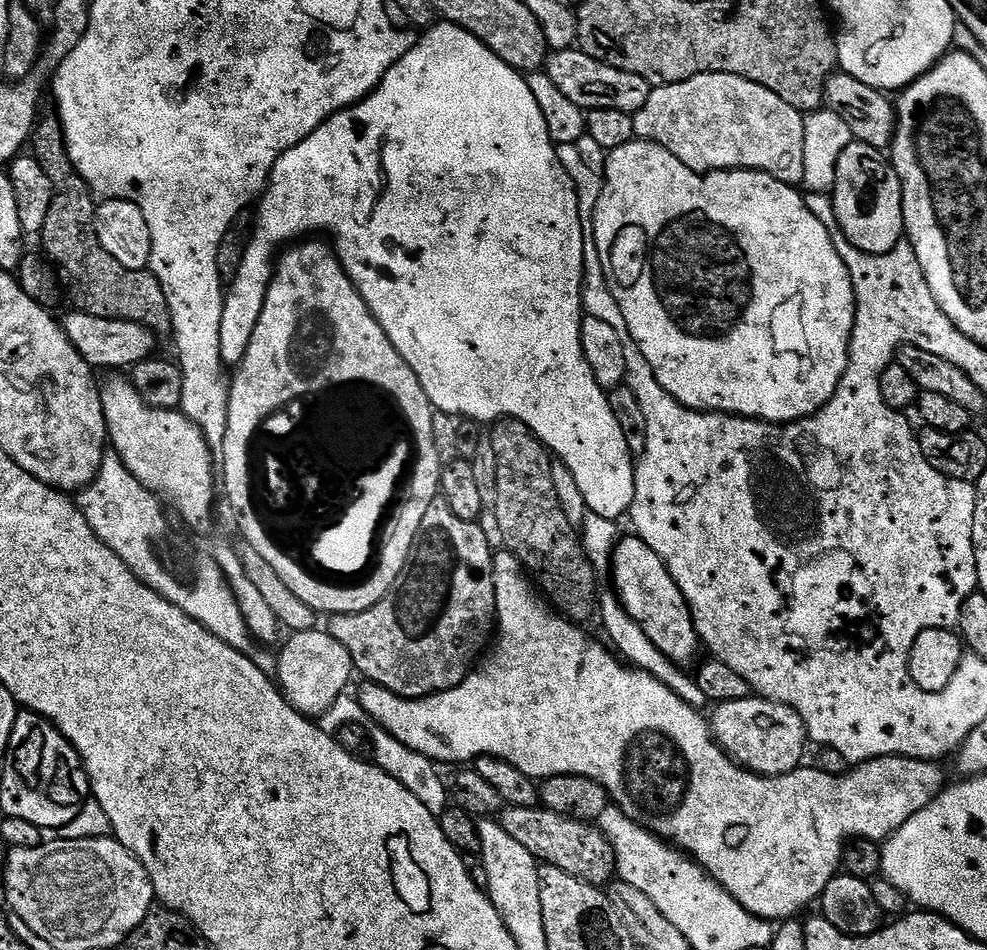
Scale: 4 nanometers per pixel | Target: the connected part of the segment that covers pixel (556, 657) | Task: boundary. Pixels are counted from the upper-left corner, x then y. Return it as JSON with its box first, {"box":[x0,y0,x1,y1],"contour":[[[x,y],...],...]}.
{"box":[358,550,946,922],"contour":[[[500,550],[493,555],[492,581],[494,582],[496,628],[498,631],[495,633],[494,643],[491,645],[490,651],[479,661],[478,667],[468,673],[462,683],[445,692],[439,692],[433,696],[423,696],[421,700],[407,700],[382,686],[364,682],[361,683],[360,692],[358,691],[358,699],[362,710],[366,710],[366,714],[370,714],[370,718],[381,724],[390,735],[398,738],[398,742],[402,742],[402,746],[410,746],[410,750],[435,760],[437,765],[440,766],[445,766],[444,764],[464,766],[467,765],[464,764],[467,760],[472,762],[481,756],[497,756],[499,760],[504,760],[510,766],[522,770],[522,774],[526,774],[537,782],[548,780],[552,776],[581,776],[598,782],[608,791],[609,801],[615,807],[620,808],[622,814],[626,814],[626,818],[638,822],[647,832],[654,833],[661,840],[671,842],[680,851],[687,852],[746,911],[759,916],[761,920],[783,922],[799,917],[801,915],[799,912],[807,904],[815,905],[819,901],[828,883],[841,871],[845,844],[857,838],[877,842],[887,840],[903,824],[910,822],[910,818],[914,818],[914,814],[918,814],[918,810],[925,808],[946,787],[944,772],[940,769],[941,765],[939,763],[928,758],[911,760],[905,756],[883,756],[877,760],[867,760],[865,764],[855,765],[842,776],[831,776],[828,773],[823,773],[816,766],[810,766],[810,768],[801,766],[781,776],[759,776],[756,772],[750,772],[747,768],[740,767],[736,761],[729,758],[721,750],[720,745],[716,743],[715,736],[712,734],[711,723],[706,719],[703,711],[682,702],[682,698],[678,698],[672,690],[662,686],[653,676],[640,671],[639,668],[621,662],[607,647],[604,649],[598,641],[591,640],[584,633],[585,629],[581,625],[564,619],[559,612],[549,607],[543,595],[534,587],[533,581],[526,575],[523,566],[520,565],[520,560],[513,552]]]}

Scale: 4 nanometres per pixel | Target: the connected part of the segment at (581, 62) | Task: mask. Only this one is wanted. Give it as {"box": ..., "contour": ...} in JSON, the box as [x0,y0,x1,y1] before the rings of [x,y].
{"box":[546,48,653,114],"contour":[[[568,48],[565,52],[552,52],[547,57],[546,73],[558,90],[583,110],[597,108],[635,114],[642,110],[642,106],[646,106],[646,98],[650,98],[653,90],[653,85],[648,84],[646,78],[638,78],[638,74],[606,66],[576,48]]]}

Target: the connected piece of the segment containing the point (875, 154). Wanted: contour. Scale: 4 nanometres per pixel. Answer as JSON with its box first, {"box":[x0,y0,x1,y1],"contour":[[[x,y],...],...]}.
{"box":[830,142,905,256],"contour":[[[859,142],[846,146],[846,150],[842,150],[842,158],[838,158],[836,163],[836,179],[831,185],[830,197],[839,231],[844,232],[858,250],[871,256],[887,256],[905,239],[902,186],[891,159],[881,149]]]}

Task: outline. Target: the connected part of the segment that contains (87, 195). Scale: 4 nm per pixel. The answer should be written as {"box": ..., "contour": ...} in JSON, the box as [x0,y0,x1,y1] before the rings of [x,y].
{"box":[30,114,172,334],"contour":[[[49,114],[37,123],[30,137],[30,152],[42,170],[46,170],[52,187],[50,211],[46,213],[46,226],[42,226],[38,240],[44,243],[43,255],[59,276],[67,298],[76,303],[73,305],[79,311],[94,314],[94,318],[136,322],[157,334],[171,333],[172,319],[158,278],[148,270],[126,270],[98,242],[94,198],[70,162],[64,133],[55,115]]]}

